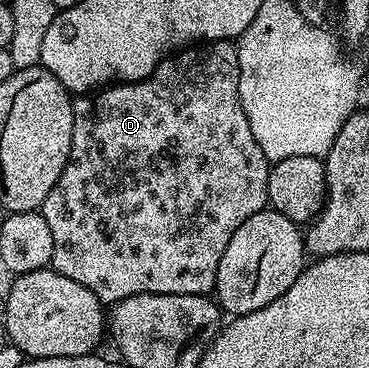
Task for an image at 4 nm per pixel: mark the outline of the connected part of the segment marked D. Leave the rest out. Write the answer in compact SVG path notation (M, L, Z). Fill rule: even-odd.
M216 39L214 41L204 42L202 45L192 45L186 49L180 50L178 53L172 53L166 59L162 59L155 68L155 72L147 79L141 79L138 83L120 83L118 85L108 86L106 89L100 90L98 93L83 93L74 100L73 103L73 141L71 142L71 152L67 158L65 169L61 173L61 177L57 177L57 185L53 185L53 189L49 193L49 197L45 197L41 208L45 221L49 221L49 230L53 233L53 245L55 252L50 261L50 266L54 270L60 271L65 277L69 277L73 281L77 281L81 285L88 287L91 292L98 297L104 304L114 305L121 299L128 299L130 295L207 295L215 286L215 278L217 277L217 269L221 257L225 253L225 249L229 245L229 241L233 237L233 233L245 222L249 217L253 217L258 211L264 210L268 206L267 201L267 172L269 170L269 161L265 157L265 153L261 149L261 145L257 145L257 137L253 137L253 129L249 129L249 117L245 117L245 109L241 105L241 97L239 96L239 49L234 42L225 39Z

